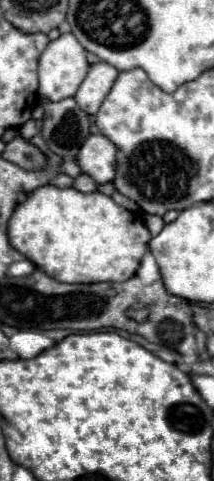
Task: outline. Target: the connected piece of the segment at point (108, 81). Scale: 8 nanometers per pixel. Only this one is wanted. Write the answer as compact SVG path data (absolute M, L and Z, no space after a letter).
M97 63L97 65L91 65L87 77L83 79L77 95L75 95L75 101L77 105L89 113L89 115L95 115L103 103L103 99L107 97L109 89L113 87L115 79L117 79L119 71L109 65L109 63Z

